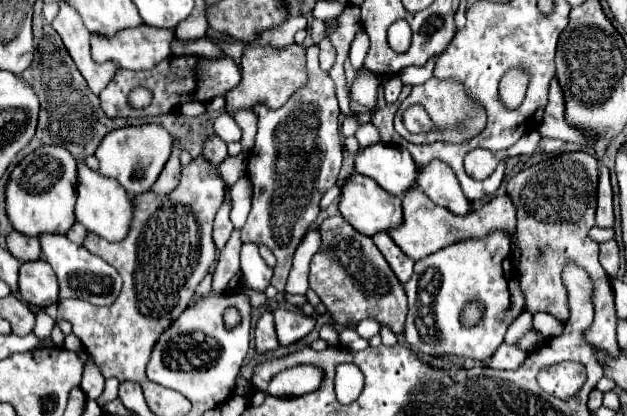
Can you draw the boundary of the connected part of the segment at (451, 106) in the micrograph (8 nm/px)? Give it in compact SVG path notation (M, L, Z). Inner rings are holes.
M432 77L422 85L414 86L409 96L402 102L394 118L394 128L407 141L413 144L432 143L444 140L459 143L480 133L487 122L487 115L483 107L465 92L465 86L461 86L457 80L439 80ZM413 104L420 104L425 108L429 118L439 127L441 131L429 133L411 133L402 124L403 112ZM451 127L451 128L450 128Z

